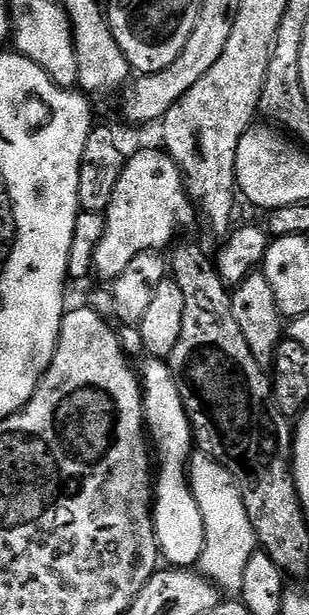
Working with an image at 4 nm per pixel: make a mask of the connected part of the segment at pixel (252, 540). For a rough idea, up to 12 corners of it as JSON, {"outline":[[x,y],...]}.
{"outline":[[191,453],[204,516],[197,569],[237,595],[258,537],[240,488],[219,462]]}

